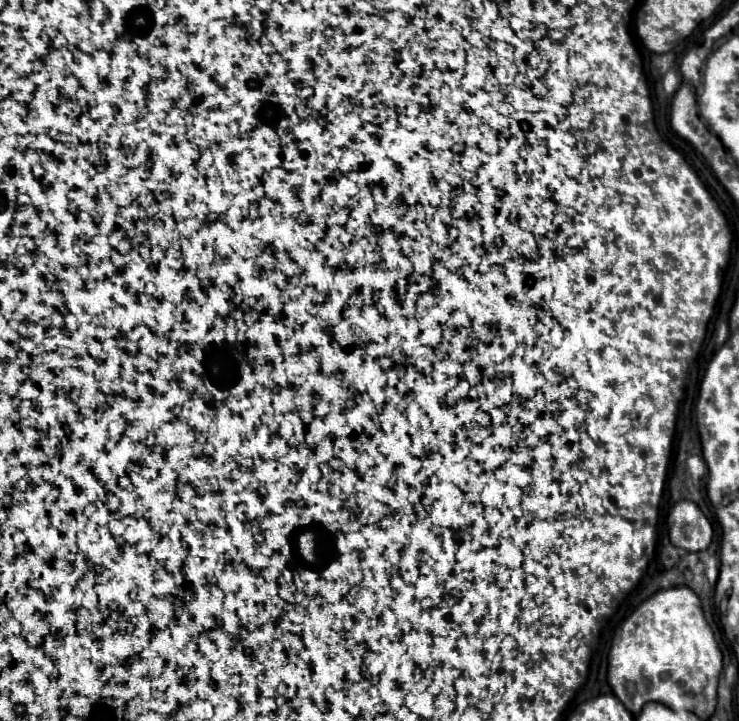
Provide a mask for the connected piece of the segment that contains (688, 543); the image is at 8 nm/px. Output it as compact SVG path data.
M682 500L672 506L668 514L668 526L672 544L688 552L706 550L712 542L712 524L690 500Z

